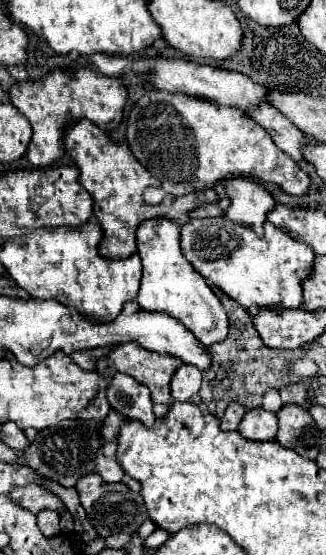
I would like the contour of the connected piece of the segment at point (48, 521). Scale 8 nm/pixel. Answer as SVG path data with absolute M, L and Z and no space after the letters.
M41 510L37 514L37 520L39 520L39 528L45 536L55 536L59 534L59 514L57 512L51 512L51 510Z

